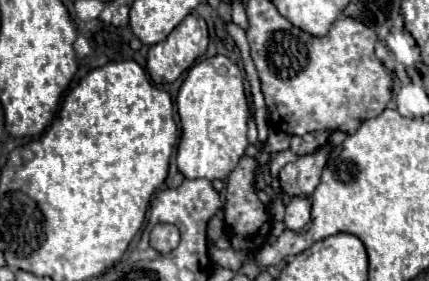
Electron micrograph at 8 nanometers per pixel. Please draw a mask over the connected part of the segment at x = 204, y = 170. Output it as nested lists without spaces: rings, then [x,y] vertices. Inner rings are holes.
[[[220,54],[202,58],[188,70],[188,76],[180,86],[176,106],[182,126],[182,138],[176,150],[178,170],[186,178],[226,180],[248,148],[246,132],[250,108],[240,68]]]

